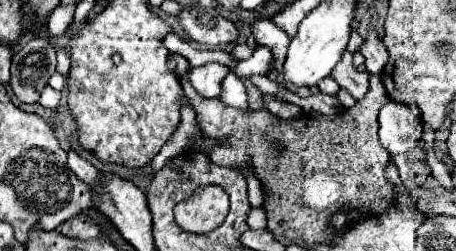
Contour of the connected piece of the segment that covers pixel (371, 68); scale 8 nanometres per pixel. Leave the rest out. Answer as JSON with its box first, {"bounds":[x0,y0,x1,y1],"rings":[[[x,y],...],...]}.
{"bounds":[360,32,386,74],"rings":[[[370,32],[370,38],[362,44],[360,54],[366,58],[366,72],[368,74],[380,74],[386,66],[386,48],[382,46],[382,40],[376,36],[376,32]]]}

